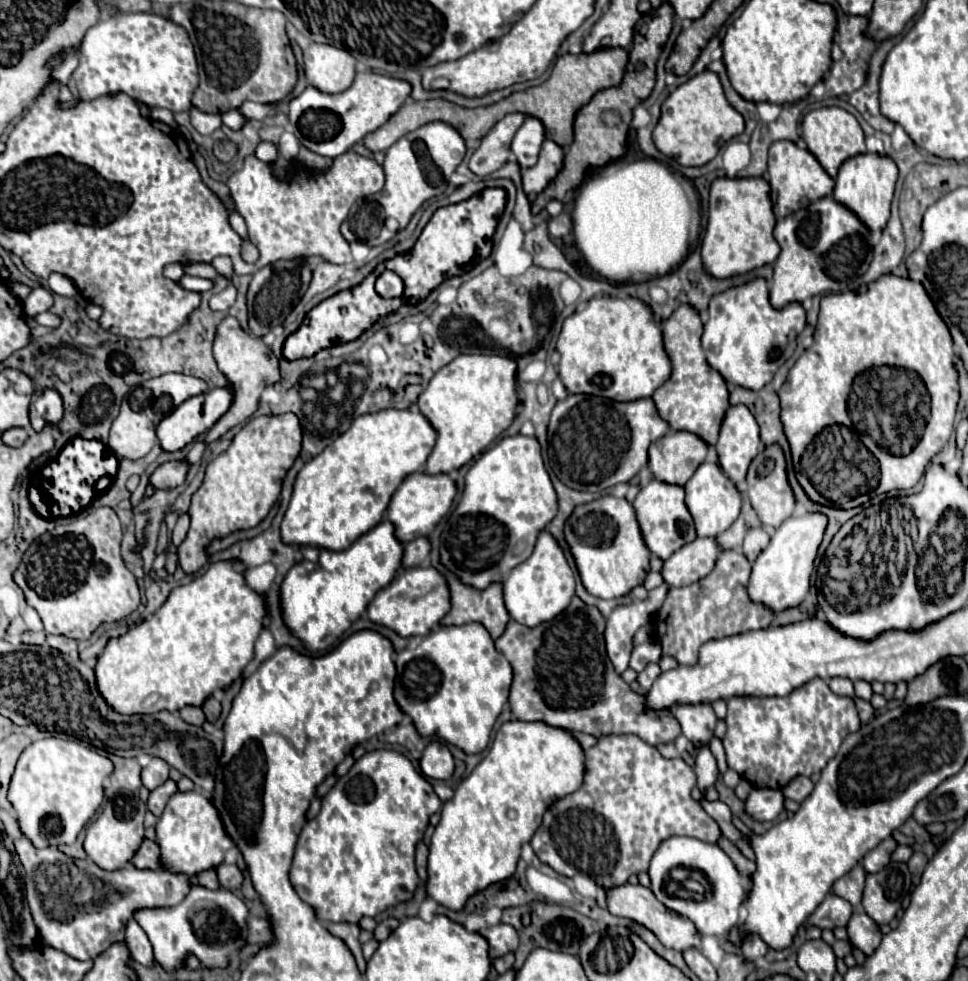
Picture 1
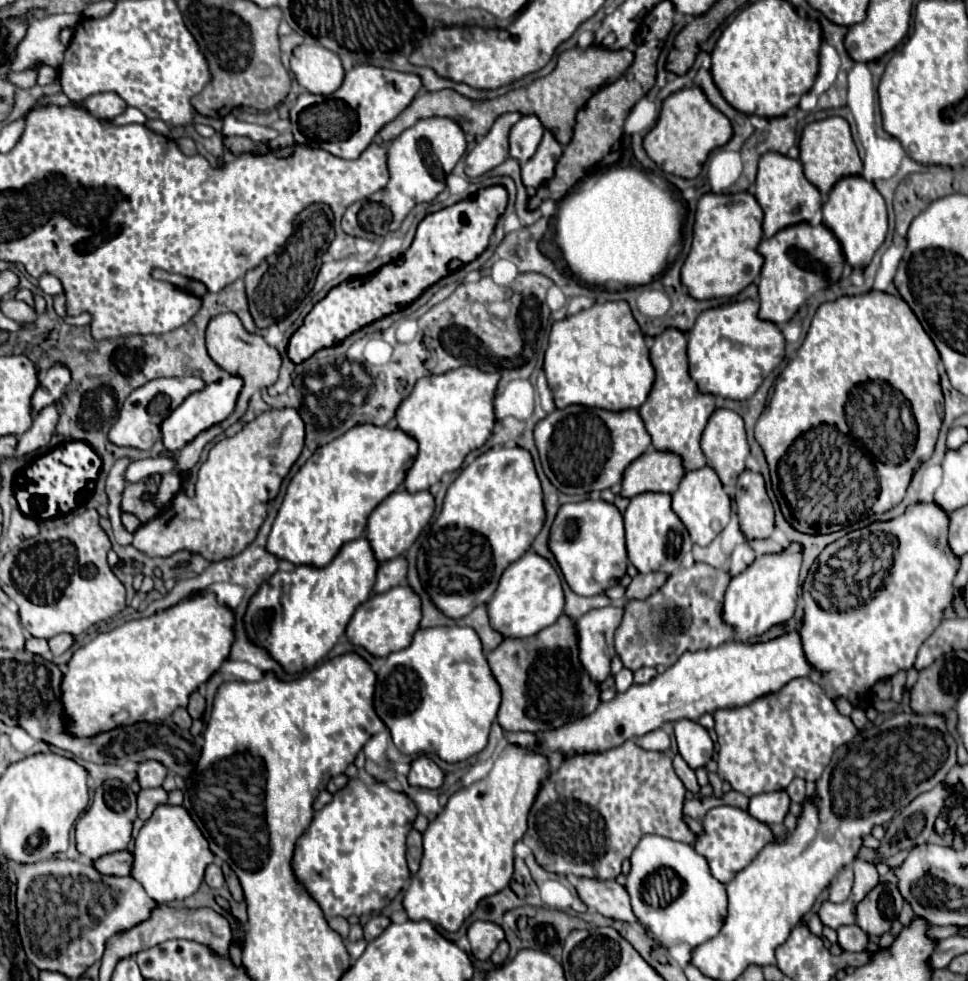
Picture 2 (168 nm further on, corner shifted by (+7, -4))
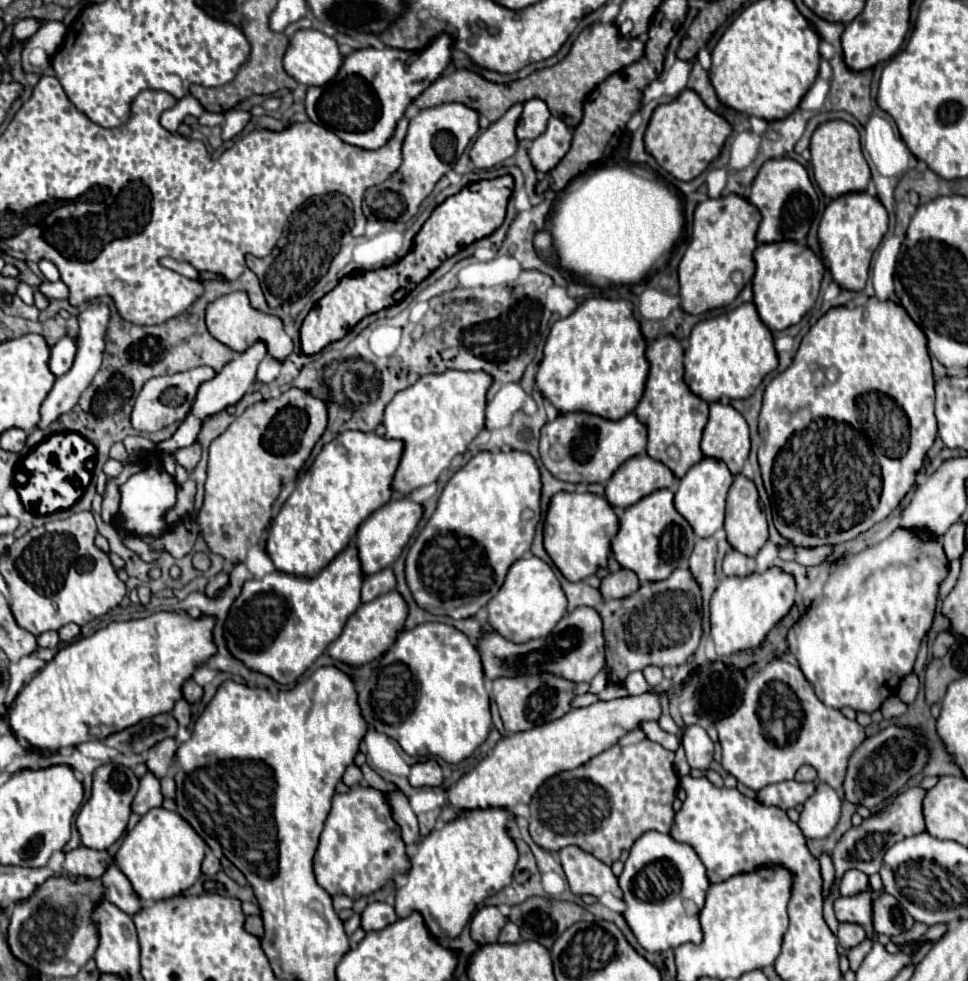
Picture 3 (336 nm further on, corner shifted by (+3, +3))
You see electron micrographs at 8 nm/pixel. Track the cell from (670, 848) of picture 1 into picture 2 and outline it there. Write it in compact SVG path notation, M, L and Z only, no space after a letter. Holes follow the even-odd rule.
M647 835L639 841L631 855L631 873L625 887L631 895L631 905L641 925L657 935L657 939L663 943L685 941L697 947L715 937L715 933L719 933L719 925L723 925L723 917L727 917L727 889L721 881L711 877L707 859L695 853L693 845L667 837ZM661 869L671 869L683 881L679 895L669 903L659 899L653 887L653 873L661 873Z

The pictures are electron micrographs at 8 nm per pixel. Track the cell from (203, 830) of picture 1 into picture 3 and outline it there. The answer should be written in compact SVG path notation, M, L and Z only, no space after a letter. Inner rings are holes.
M153 808L133 830L129 830L115 854L115 864L129 878L139 900L163 900L185 892L201 876L205 842L177 814L165 808Z

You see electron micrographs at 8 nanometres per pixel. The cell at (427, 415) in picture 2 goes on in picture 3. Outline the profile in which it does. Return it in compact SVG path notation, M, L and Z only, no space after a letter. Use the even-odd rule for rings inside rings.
M447 370L443 374L427 374L419 378L413 386L397 392L383 412L385 438L397 438L403 442L403 456L393 476L391 488L401 494L411 494L417 488L423 488L439 478L439 474L449 466L449 462L461 454L467 444L483 430L485 426L485 394L491 386L491 376L485 372L459 372Z

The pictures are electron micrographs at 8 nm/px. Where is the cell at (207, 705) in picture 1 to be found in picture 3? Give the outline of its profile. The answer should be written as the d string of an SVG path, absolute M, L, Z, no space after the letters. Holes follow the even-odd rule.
M189 678L189 680L183 684L183 698L185 698L189 704L193 704L193 702L201 700L201 696L203 696L203 688L201 688L199 684L195 684L195 680Z

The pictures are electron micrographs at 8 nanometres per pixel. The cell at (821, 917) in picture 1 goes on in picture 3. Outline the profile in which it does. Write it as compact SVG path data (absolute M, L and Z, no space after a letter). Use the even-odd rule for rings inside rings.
M871 890L851 898L837 898L835 916L839 922L853 922L861 926L869 924L871 922Z

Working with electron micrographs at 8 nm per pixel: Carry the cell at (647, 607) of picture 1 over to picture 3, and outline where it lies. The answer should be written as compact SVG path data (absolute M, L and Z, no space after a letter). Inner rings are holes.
M579 608L571 614L565 614L553 632L547 638L529 640L525 644L515 644L503 638L497 632L483 630L483 638L475 642L481 662L483 662L483 674L489 680L501 678L501 676L527 676L527 674L559 674L561 678L567 678L571 682L591 682L591 678L603 668L605 656L603 656L603 624L599 614L593 608Z

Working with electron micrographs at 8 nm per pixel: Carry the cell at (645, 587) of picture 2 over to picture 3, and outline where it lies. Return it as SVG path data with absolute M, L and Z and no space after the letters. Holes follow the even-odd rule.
M617 570L601 580L599 592L603 598L625 598L631 596L641 586L639 578L631 570Z

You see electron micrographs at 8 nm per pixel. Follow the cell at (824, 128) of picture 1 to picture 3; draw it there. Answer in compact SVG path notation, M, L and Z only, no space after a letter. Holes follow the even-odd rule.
M831 120L821 124L813 138L811 138L811 164L813 164L813 174L815 180L821 188L821 192L829 198L839 198L843 194L851 192L865 192L871 172L869 166L863 158L861 152L861 142L859 142L859 132L845 120Z

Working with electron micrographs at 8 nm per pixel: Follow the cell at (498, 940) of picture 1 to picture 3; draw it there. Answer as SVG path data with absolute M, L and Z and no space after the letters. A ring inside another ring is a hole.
M485 906L477 910L471 918L471 938L483 946L483 944L493 944L497 942L497 936L501 928L505 926L507 918L495 908L495 906Z

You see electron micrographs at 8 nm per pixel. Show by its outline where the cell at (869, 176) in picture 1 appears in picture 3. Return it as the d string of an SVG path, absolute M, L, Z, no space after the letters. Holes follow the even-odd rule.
M867 192L845 194L829 202L819 224L819 248L829 262L829 274L839 288L853 292L861 292L865 288L869 262L887 232L887 222L889 218L883 204Z

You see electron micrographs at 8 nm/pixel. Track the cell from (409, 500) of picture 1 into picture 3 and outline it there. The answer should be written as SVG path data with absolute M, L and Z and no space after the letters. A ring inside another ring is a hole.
M407 498L391 500L389 504L379 508L375 514L371 514L359 526L355 546L357 546L357 552L359 552L359 562L361 562L363 576L371 576L379 570L385 570L399 558L399 554L403 552L403 548L407 546L407 542L411 540L411 536L413 536L417 524L419 524L421 514L423 514L423 508L417 502L411 502Z

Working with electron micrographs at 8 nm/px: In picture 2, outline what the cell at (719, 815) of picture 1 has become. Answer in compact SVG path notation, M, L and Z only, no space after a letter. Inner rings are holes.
M675 755L673 757L673 767L675 767L675 773L679 775L679 779L683 781L683 785L687 787L687 791L691 791L693 795L695 795L695 799L701 799L703 795L701 795L701 787L699 787L699 783L697 783L697 777L695 777L695 771L683 761L683 757L679 757L679 755Z

